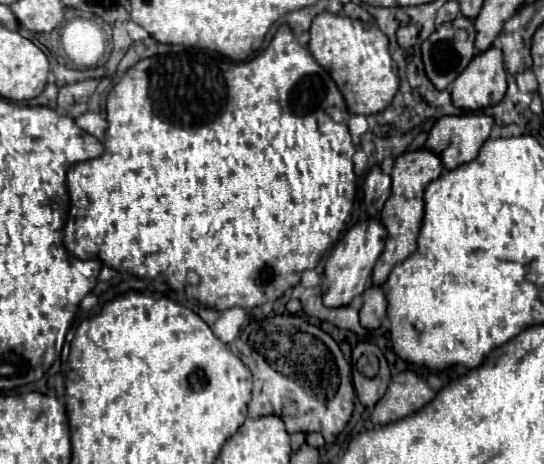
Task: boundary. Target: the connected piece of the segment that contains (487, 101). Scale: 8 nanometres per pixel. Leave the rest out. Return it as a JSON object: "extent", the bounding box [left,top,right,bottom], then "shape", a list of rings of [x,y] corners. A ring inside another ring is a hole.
{"extent":[451,47,507,111],"shape":[[[489,47],[485,53],[479,53],[473,57],[473,61],[467,65],[467,69],[453,81],[451,97],[453,103],[465,111],[477,111],[487,105],[495,105],[503,99],[507,91],[507,71],[503,65],[503,53],[499,47]]]}

